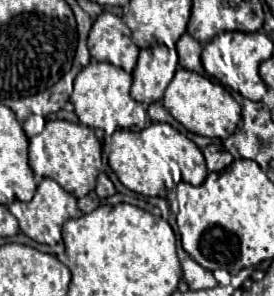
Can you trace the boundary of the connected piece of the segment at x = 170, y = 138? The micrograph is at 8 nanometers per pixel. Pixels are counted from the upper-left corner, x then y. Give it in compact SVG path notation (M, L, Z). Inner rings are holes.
M154 122L140 132L116 130L116 134L112 134L112 150L110 150L108 162L110 162L110 168L116 172L118 180L128 190L146 197L166 197L164 179L172 179L167 184L167 193L175 187L175 184L177 185L172 173L180 172L181 180L192 186L200 186L200 182L204 182L208 174L200 148L192 140L188 140L184 134L180 134L176 128L162 122Z

